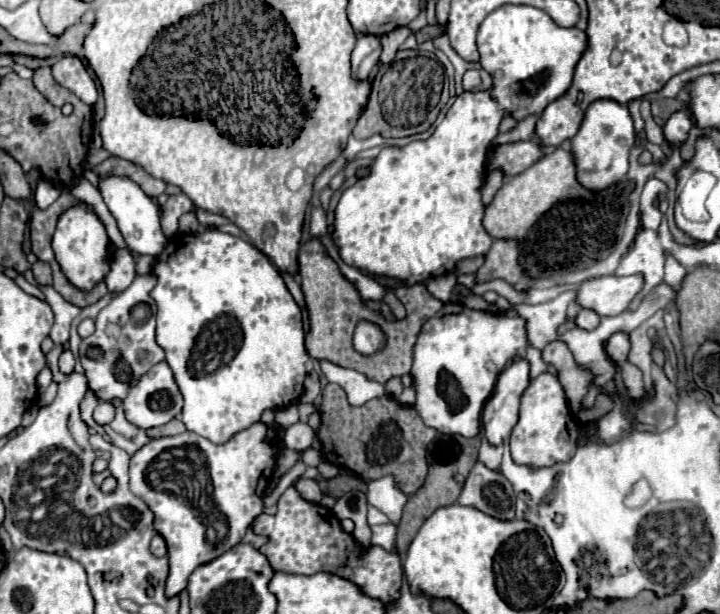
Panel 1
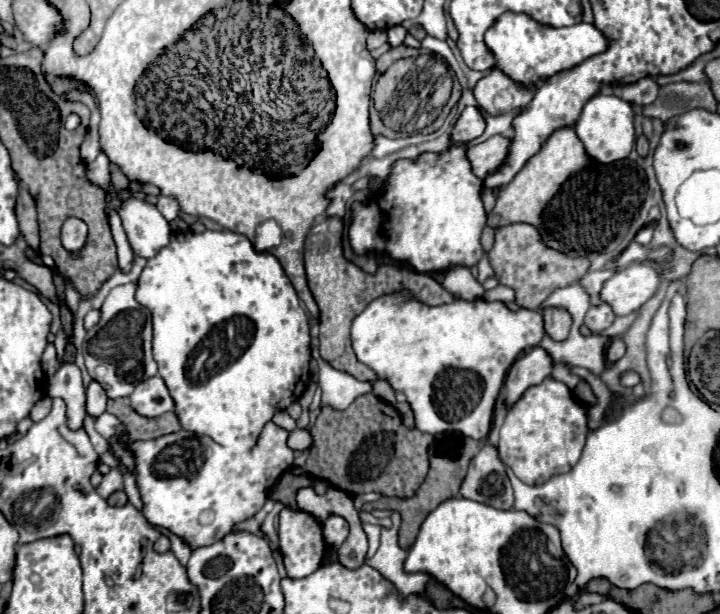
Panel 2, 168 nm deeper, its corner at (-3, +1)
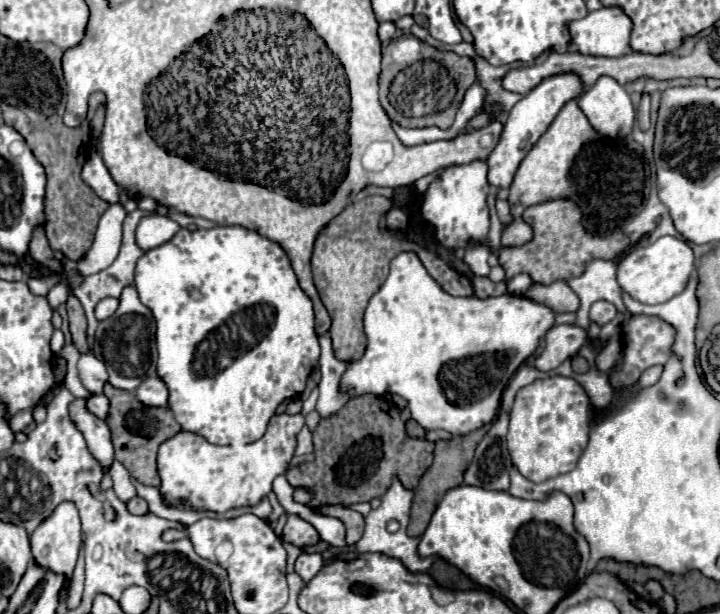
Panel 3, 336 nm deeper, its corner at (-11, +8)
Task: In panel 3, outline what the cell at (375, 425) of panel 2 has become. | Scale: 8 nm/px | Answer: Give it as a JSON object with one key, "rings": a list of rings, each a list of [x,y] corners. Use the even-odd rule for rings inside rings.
{"rings":[[[360,395],[350,399],[338,413],[324,417],[318,427],[314,429],[314,455],[316,459],[312,463],[302,463],[302,467],[296,467],[292,471],[286,471],[286,479],[292,487],[306,487],[314,489],[316,497],[308,503],[310,507],[318,507],[324,503],[342,503],[352,505],[360,501],[370,501],[374,497],[382,497],[394,479],[400,479],[400,483],[406,489],[416,489],[418,481],[426,473],[426,469],[432,465],[434,447],[440,439],[438,431],[426,431],[424,439],[410,437],[406,433],[404,421],[400,417],[400,409],[388,401],[382,395]]]}

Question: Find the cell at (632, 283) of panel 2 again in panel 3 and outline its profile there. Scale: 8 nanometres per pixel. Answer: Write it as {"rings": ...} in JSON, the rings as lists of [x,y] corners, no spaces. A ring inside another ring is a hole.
{"rings":[[[660,237],[656,243],[648,247],[638,247],[628,251],[618,261],[618,285],[626,291],[632,299],[648,305],[664,303],[680,293],[694,271],[694,253],[684,239],[678,237]]]}

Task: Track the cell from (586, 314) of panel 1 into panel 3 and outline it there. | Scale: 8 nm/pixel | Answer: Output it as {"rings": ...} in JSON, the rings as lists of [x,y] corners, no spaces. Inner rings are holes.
{"rings":[[[596,301],[592,305],[592,309],[590,309],[590,319],[594,323],[598,323],[600,327],[606,325],[608,321],[612,321],[614,317],[616,317],[616,307],[612,303],[608,303],[608,301]]]}

